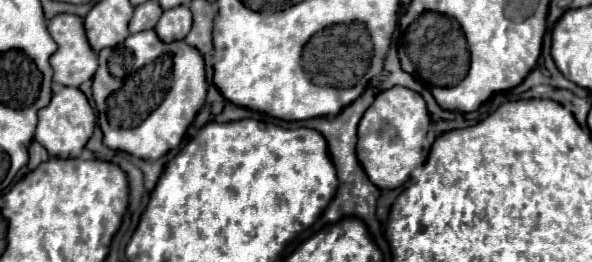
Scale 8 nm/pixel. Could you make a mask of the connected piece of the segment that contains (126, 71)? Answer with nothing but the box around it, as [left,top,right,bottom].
[92,31,206,159]

